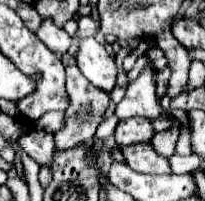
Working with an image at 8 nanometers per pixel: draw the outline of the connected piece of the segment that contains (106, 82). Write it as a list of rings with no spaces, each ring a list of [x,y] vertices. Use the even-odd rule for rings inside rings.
[[[85,38],[81,42],[81,48],[75,60],[83,76],[93,86],[105,92],[111,92],[115,88],[119,68],[115,64],[115,58],[105,50],[105,44],[99,38]]]

